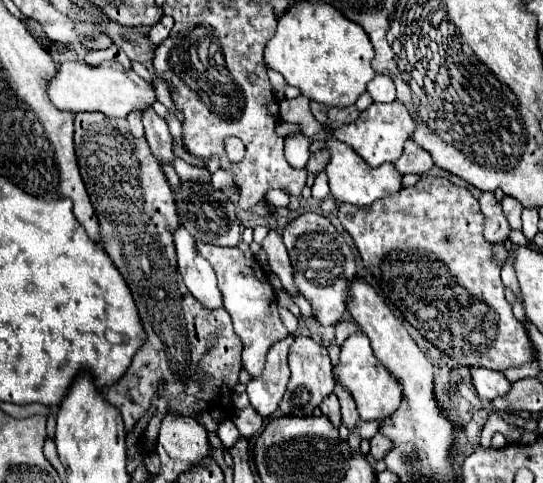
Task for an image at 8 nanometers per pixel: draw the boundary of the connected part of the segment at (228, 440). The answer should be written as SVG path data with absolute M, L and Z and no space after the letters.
M224 418L222 422L218 422L218 438L222 440L222 444L226 448L230 448L238 438L240 438L240 432L238 428L232 424L230 418Z

